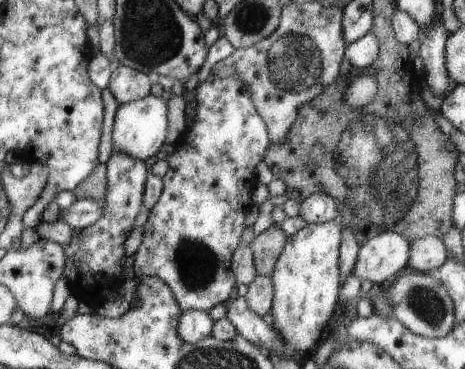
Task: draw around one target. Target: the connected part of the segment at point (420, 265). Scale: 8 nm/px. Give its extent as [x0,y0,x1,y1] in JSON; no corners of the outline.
[406,236,448,273]

